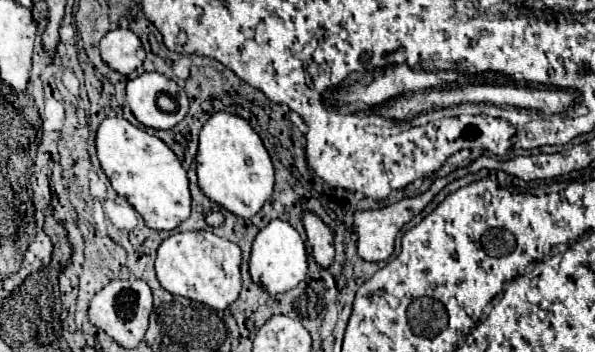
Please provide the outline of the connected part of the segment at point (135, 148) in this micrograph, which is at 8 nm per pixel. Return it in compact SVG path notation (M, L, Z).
M108 117L100 123L100 127L96 131L96 149L98 149L100 165L102 165L104 173L108 175L108 179L110 179L112 187L116 189L116 193L130 201L130 205L142 215L144 223L150 229L172 231L182 221L188 219L188 215L190 215L188 177L186 177L186 171L184 171L182 163L178 161L176 153L162 139L158 139L156 135L150 135L148 131L144 131L140 127L134 127L124 117Z

